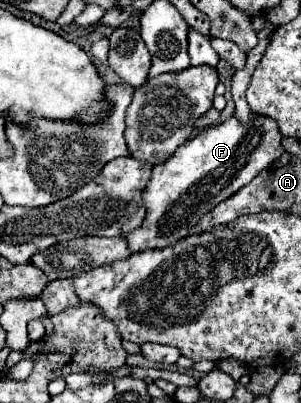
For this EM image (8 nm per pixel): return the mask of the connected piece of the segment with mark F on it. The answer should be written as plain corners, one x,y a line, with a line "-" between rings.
255,115
251,123
243,125
231,117
225,123
203,129
187,141
177,155
153,167
151,179
143,191
145,221
139,229
125,235
131,253
161,249
187,237
207,211
253,181
259,171
269,167
281,155
281,151
277,123
265,115

